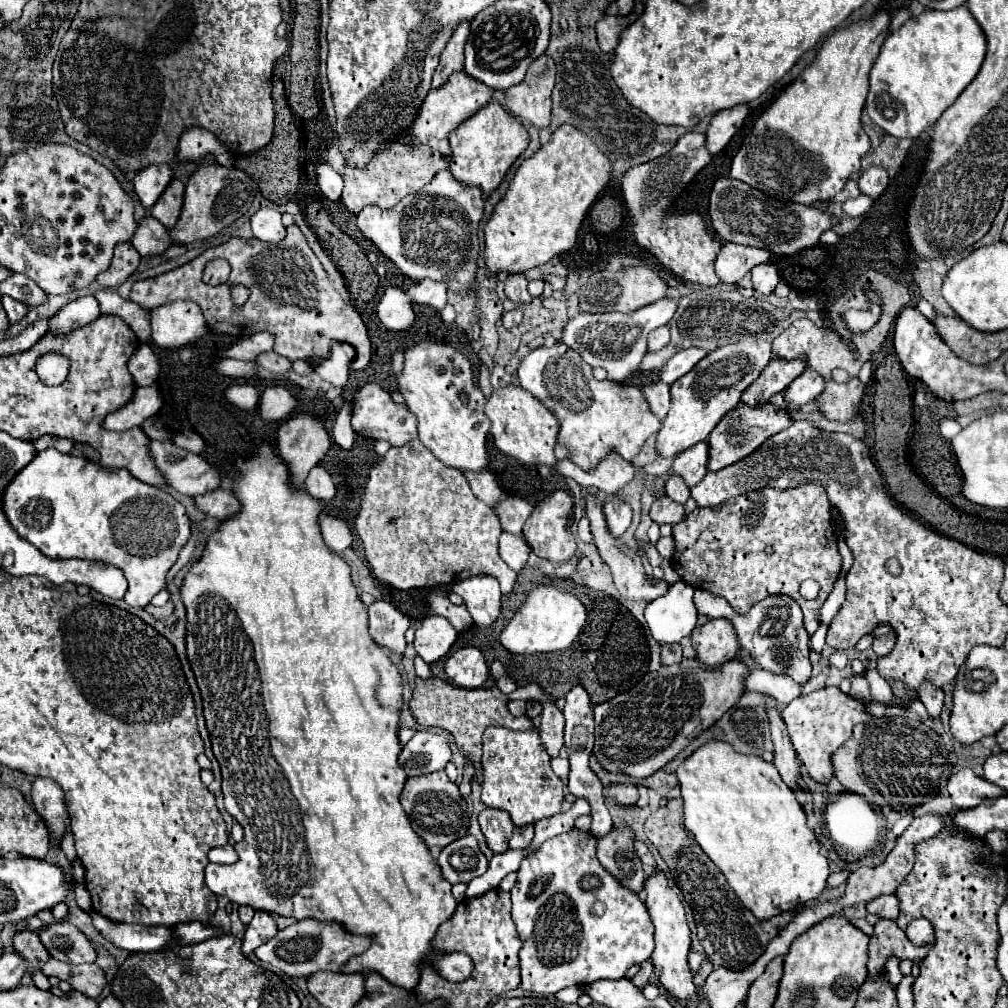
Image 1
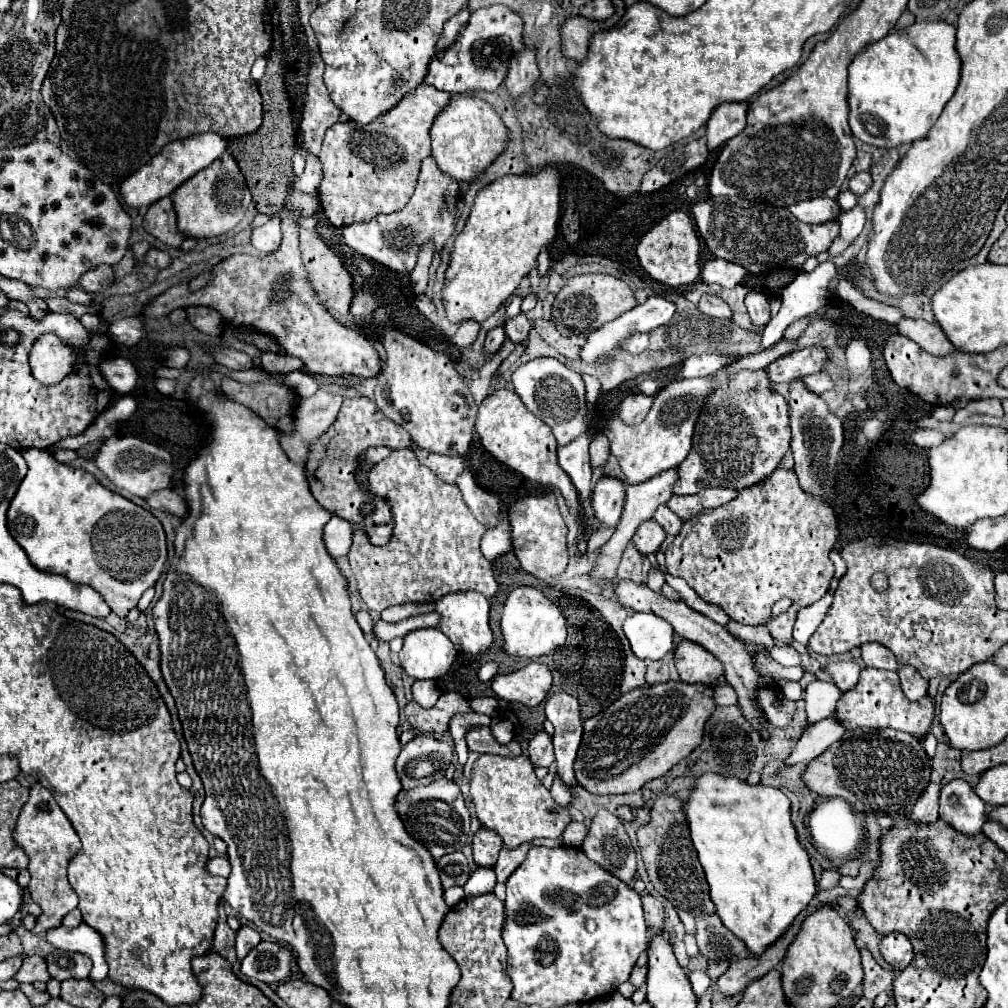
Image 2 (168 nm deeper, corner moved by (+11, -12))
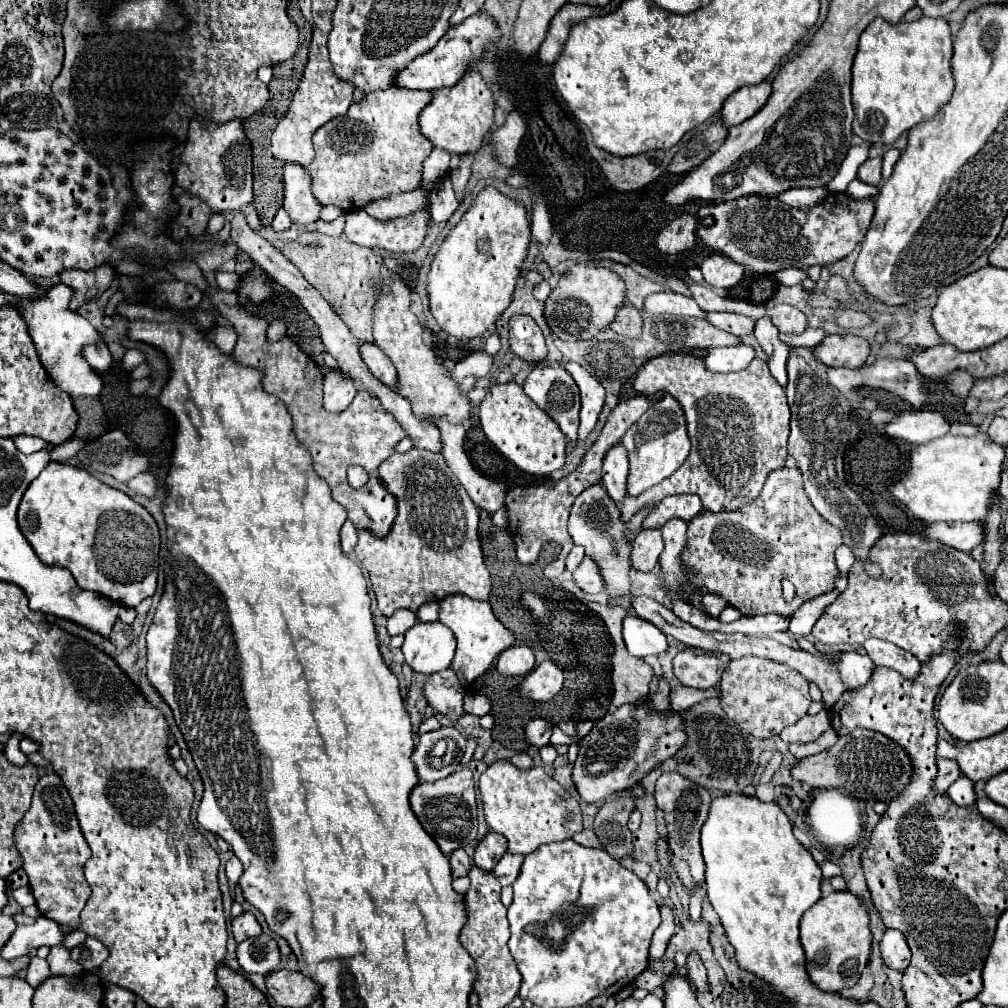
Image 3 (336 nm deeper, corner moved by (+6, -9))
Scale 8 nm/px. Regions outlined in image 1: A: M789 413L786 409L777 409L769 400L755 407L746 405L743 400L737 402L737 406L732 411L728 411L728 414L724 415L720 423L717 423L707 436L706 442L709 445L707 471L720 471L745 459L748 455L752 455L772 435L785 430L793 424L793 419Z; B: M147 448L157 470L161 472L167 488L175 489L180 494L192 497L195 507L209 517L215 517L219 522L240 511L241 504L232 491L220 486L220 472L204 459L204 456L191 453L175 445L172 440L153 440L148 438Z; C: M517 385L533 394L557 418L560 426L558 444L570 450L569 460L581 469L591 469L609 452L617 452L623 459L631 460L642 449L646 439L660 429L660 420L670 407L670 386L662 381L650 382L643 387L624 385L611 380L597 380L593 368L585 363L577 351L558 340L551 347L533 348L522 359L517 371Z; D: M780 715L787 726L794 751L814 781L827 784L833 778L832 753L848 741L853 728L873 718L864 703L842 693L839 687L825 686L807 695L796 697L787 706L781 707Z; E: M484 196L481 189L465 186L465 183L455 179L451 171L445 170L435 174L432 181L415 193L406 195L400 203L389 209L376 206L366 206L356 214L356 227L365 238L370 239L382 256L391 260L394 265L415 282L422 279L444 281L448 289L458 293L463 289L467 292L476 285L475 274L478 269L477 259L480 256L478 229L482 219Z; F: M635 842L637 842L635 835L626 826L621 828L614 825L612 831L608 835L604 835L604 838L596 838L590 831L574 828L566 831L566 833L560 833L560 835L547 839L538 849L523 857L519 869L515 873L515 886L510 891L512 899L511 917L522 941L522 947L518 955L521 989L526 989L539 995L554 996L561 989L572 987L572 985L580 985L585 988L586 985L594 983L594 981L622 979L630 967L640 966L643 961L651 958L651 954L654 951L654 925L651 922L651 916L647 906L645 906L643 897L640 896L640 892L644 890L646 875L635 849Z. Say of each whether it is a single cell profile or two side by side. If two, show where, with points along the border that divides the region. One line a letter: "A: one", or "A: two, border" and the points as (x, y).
A: one
B: two, border (220, 486), (202, 494), (195, 494), (192, 497)
C: two, border (640, 388), (648, 408), (659, 420)
D: one
E: one
F: two, border (596, 838), (595, 855), (600, 864), (618, 881), (639, 894)

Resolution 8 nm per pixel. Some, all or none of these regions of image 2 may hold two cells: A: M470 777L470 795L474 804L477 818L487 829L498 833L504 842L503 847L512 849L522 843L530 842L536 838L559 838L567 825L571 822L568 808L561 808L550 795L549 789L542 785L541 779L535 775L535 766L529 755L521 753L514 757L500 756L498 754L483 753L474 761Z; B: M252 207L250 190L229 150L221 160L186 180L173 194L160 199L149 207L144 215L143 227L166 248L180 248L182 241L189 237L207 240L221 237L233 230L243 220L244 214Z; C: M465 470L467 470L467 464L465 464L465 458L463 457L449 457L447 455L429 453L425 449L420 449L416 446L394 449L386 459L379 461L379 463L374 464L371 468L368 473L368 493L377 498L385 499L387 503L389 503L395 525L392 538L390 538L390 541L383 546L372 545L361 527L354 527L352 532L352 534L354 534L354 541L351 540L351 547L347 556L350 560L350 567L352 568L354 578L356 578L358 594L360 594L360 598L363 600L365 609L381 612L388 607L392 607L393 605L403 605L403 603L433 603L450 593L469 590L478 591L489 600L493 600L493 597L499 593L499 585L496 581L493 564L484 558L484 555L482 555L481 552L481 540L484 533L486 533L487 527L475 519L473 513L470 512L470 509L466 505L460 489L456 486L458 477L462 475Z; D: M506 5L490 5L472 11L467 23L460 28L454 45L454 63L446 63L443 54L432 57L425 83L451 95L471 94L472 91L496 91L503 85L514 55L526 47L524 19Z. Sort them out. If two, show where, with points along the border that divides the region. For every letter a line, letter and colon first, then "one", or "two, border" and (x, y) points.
A: one
B: two, border (169, 195), (176, 215), (176, 228), (185, 237)
C: two, border (411, 447), (417, 458), (441, 480), (455, 485)
D: one

